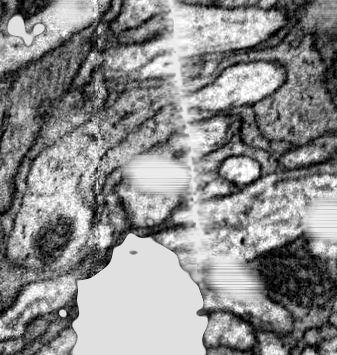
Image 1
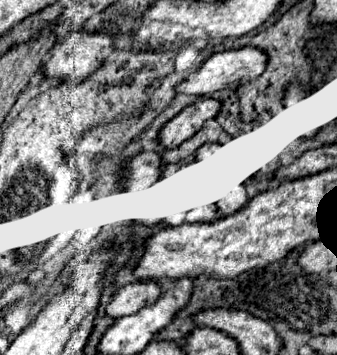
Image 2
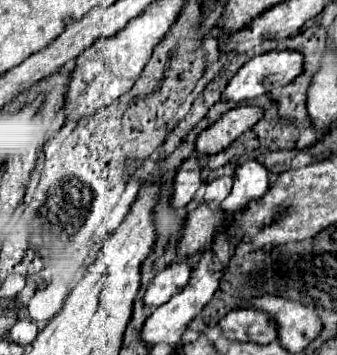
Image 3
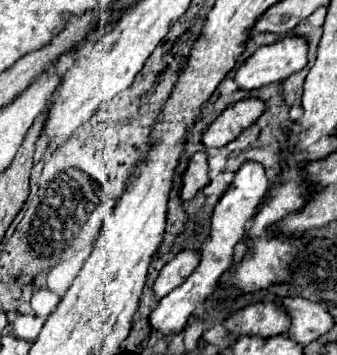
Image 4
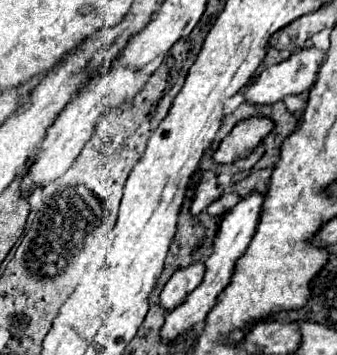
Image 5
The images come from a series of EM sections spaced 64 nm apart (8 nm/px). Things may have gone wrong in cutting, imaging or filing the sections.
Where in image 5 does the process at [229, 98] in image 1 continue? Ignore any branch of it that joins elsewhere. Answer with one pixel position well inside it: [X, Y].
[297, 75]

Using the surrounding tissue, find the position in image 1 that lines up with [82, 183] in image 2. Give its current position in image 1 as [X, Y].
[110, 212]

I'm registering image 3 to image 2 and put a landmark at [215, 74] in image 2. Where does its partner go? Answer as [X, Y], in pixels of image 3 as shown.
[244, 82]

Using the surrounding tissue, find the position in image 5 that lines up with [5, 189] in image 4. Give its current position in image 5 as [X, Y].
[8, 205]

